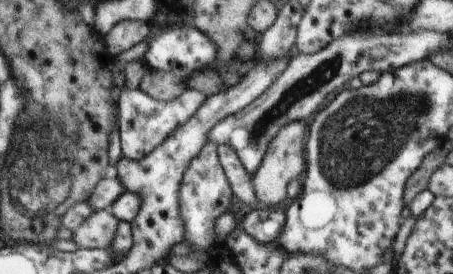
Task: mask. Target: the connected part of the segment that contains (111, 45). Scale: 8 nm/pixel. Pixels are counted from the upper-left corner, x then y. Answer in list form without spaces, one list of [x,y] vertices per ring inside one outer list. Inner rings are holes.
[[[120,20],[116,22],[108,34],[104,36],[107,51],[112,57],[128,52],[136,44],[145,40],[150,34],[150,25],[136,20]]]

